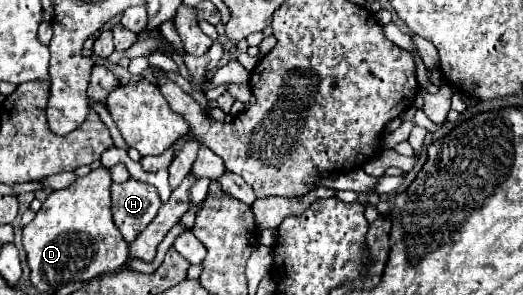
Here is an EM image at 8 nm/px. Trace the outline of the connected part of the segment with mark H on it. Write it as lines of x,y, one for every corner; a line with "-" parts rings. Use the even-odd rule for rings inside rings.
128,179
126,183
112,185
112,217
114,217
114,223
120,229
122,237
126,239
126,243
132,243
146,229
146,225
156,217
160,207
162,207
162,201
158,197
158,191
150,183

